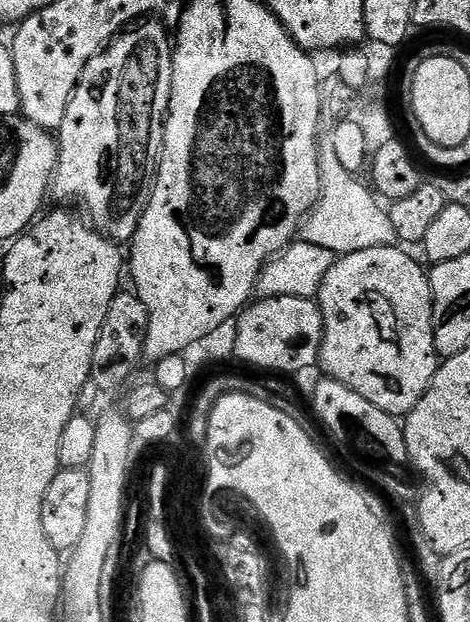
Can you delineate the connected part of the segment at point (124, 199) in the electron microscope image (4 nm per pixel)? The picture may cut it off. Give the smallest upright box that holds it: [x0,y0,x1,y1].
[50,20,174,244]

